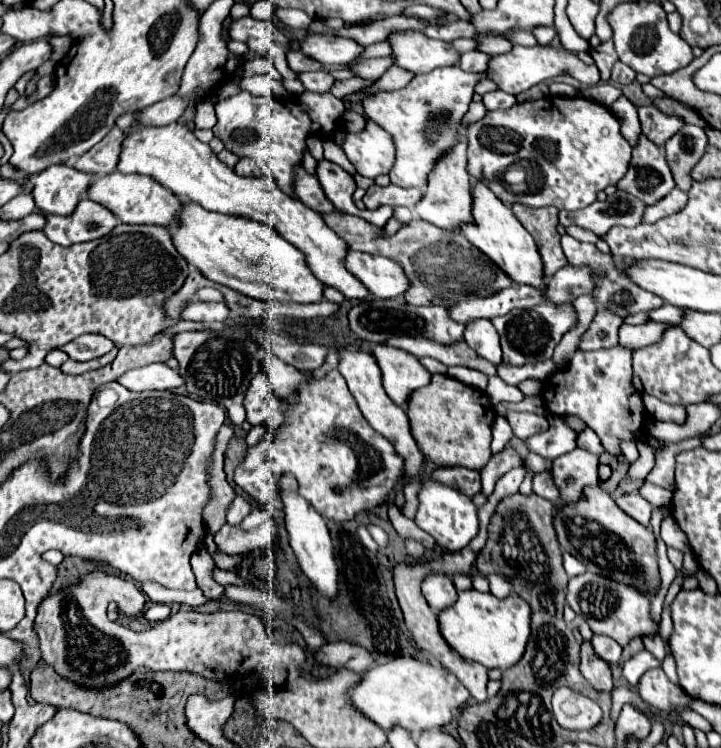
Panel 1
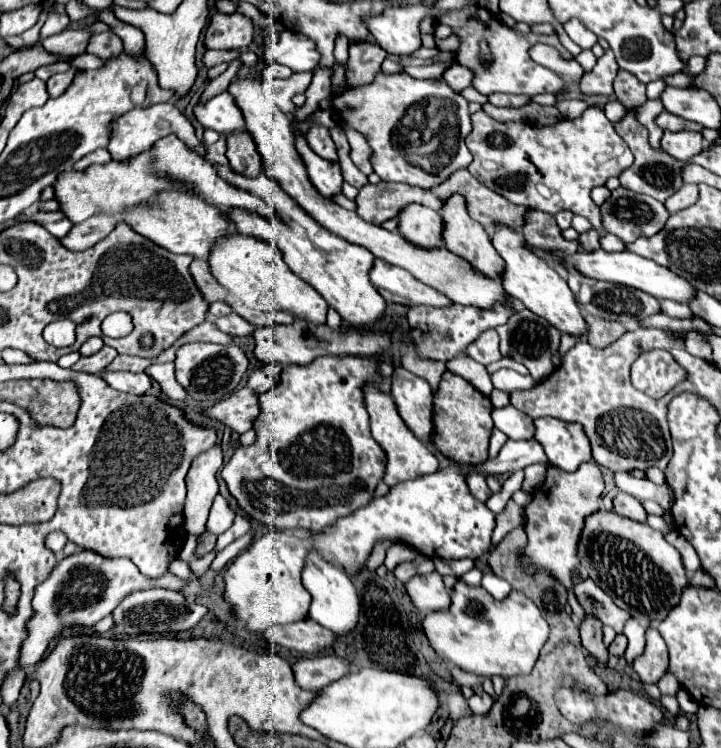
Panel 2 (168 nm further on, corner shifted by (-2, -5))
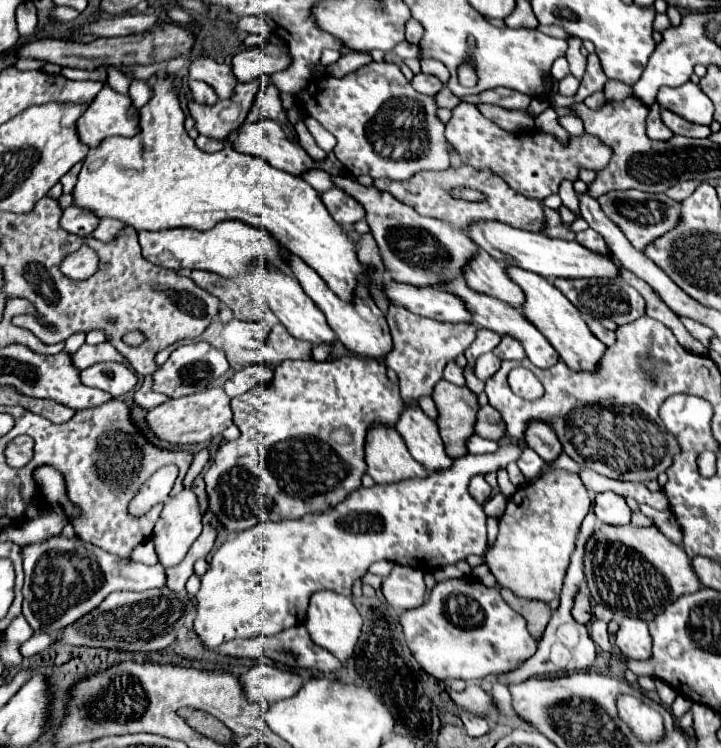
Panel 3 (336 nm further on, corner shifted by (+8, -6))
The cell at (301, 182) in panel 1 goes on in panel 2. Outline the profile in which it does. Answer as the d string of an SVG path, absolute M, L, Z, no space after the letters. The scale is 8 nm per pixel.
M241 79L239 83L231 83L227 91L235 97L237 105L243 109L247 131L253 137L253 141L257 145L257 151L263 157L263 173L267 177L277 179L281 189L287 195L291 195L299 203L299 207L303 207L325 229L329 229L331 233L347 239L349 243L367 247L375 257L385 259L391 265L407 269L419 281L423 281L423 283L439 289L441 293L445 293L453 303L491 309L493 303L507 301L507 293L503 291L503 287L497 281L491 281L491 279L475 273L473 267L467 261L459 259L457 255L453 255L445 247L419 249L419 245L411 245L411 241L407 241L403 235L391 233L391 231L383 229L381 225L371 225L371 223L363 221L355 211L347 211L341 205L337 205L335 201L325 199L323 195L319 195L319 191L313 189L313 185L307 177L307 169L305 169L305 165L303 165L303 161L301 161L301 157L295 149L295 133L293 133L293 127L291 127L291 119L275 103L269 103L265 99L265 95L261 91L261 83L253 81L253 79Z

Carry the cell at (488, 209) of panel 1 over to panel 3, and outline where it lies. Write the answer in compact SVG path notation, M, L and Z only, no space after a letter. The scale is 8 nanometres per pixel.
M507 268L507 272L509 278L513 278L513 282L517 282L525 292L525 304L521 308L525 318L529 318L533 326L549 340L549 344L557 350L559 358L575 372L595 372L607 346L595 338L595 334L583 322L579 310L553 284L549 284L547 278L541 278L539 274L521 268Z

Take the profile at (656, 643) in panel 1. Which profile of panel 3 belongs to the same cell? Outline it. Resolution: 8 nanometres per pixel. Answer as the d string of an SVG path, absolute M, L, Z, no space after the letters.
M623 618L617 630L617 648L625 658L649 660L651 658L651 636L647 624L639 618Z

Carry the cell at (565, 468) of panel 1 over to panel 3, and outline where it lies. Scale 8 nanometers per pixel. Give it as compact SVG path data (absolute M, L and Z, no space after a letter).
M549 470L537 482L517 488L517 492L507 500L505 514L499 520L497 544L493 544L493 548L485 554L485 562L491 570L491 574L495 576L497 586L509 588L513 594L517 594L525 600L551 602L551 600L559 598L571 554L575 548L575 538L577 538L583 518L589 512L589 506L591 506L591 500L587 496L587 490L575 472Z

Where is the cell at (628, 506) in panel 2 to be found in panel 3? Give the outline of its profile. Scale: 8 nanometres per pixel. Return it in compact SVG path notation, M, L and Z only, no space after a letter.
M601 492L595 496L593 502L595 516L605 524L627 524L631 520L631 510L623 496L615 492Z

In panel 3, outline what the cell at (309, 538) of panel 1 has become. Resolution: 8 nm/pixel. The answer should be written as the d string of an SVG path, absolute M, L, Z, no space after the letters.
M315 592L311 596L305 628L307 628L309 636L313 638L313 642L317 646L329 650L339 662L347 662L353 656L353 650L361 636L361 626L363 626L363 618L357 612L357 608L353 606L351 598L333 594L333 592Z

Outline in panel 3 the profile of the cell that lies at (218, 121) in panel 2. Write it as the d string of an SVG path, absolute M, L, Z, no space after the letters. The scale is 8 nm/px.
M191 78L187 80L187 84L189 84L189 90L193 92L195 102L199 102L199 104L215 104L217 102L217 94L209 84L199 82L199 80L191 80Z

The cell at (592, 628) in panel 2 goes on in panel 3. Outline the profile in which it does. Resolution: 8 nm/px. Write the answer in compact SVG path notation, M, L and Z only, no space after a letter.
M581 588L575 594L575 602L573 602L571 614L573 614L573 618L579 624L589 624L589 620L591 620L591 606L589 606L589 596L587 596L587 590L585 588Z

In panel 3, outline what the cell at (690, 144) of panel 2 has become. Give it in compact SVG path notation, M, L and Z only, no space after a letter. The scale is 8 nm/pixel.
M653 102L649 106L649 116L647 116L647 136L651 140L669 140L673 136L673 132L661 122L661 114L659 114L659 106L657 102Z

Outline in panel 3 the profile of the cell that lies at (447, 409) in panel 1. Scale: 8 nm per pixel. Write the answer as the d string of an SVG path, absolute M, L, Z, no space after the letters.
M441 380L433 390L433 400L439 410L437 424L447 454L451 458L465 456L465 442L473 434L473 422L479 410L477 396L465 386L455 386L447 380Z

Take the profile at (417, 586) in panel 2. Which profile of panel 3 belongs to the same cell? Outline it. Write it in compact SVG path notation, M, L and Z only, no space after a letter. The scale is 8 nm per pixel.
M393 566L391 574L383 578L381 592L387 604L399 614L411 608L419 608L425 602L427 588L423 582L423 572L411 566Z

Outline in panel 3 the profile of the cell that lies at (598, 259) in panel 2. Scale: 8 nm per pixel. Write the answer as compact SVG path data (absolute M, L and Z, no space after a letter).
M497 220L471 222L467 228L467 236L503 266L517 266L545 278L601 278L601 276L615 278L619 276L617 262L611 256L593 254L579 242L567 242L567 240L549 238L539 232L519 230L505 222L497 222Z

